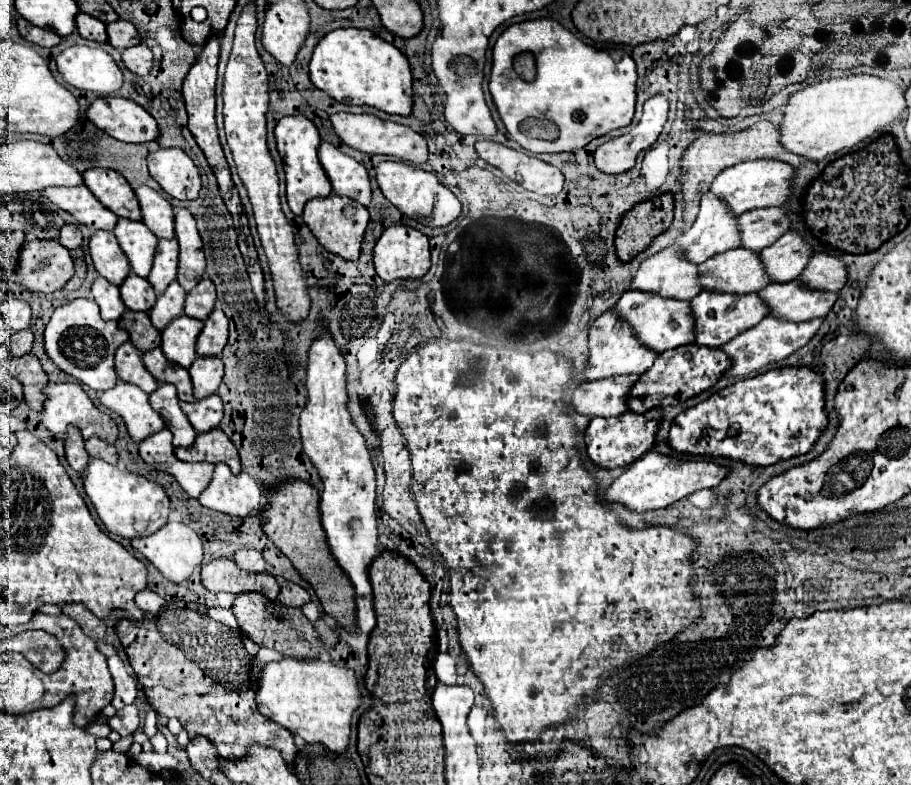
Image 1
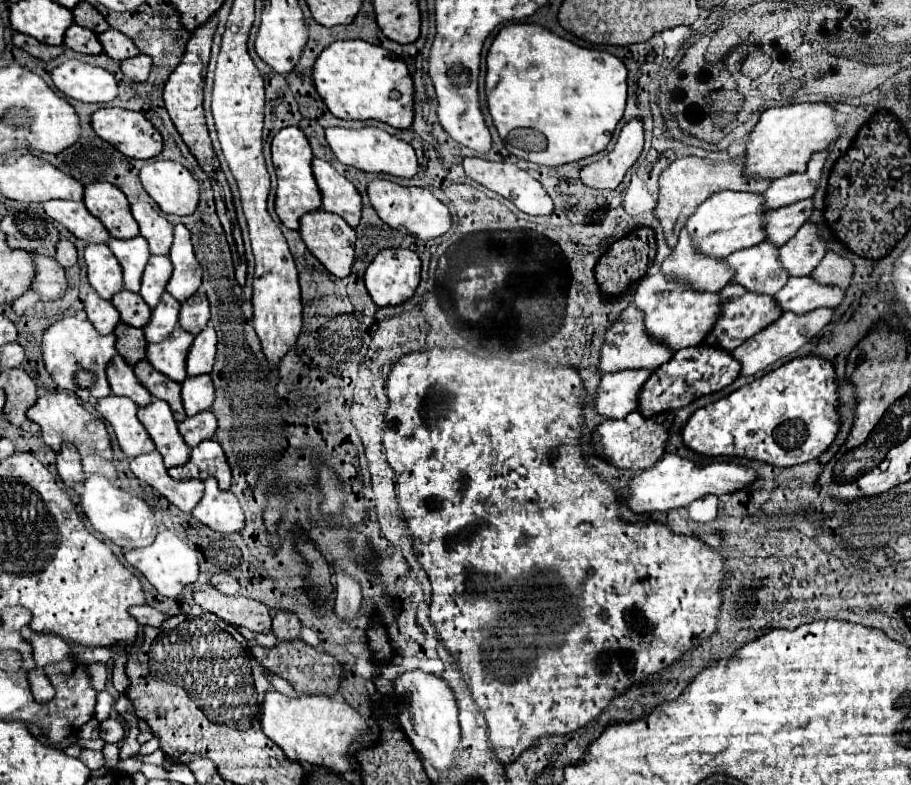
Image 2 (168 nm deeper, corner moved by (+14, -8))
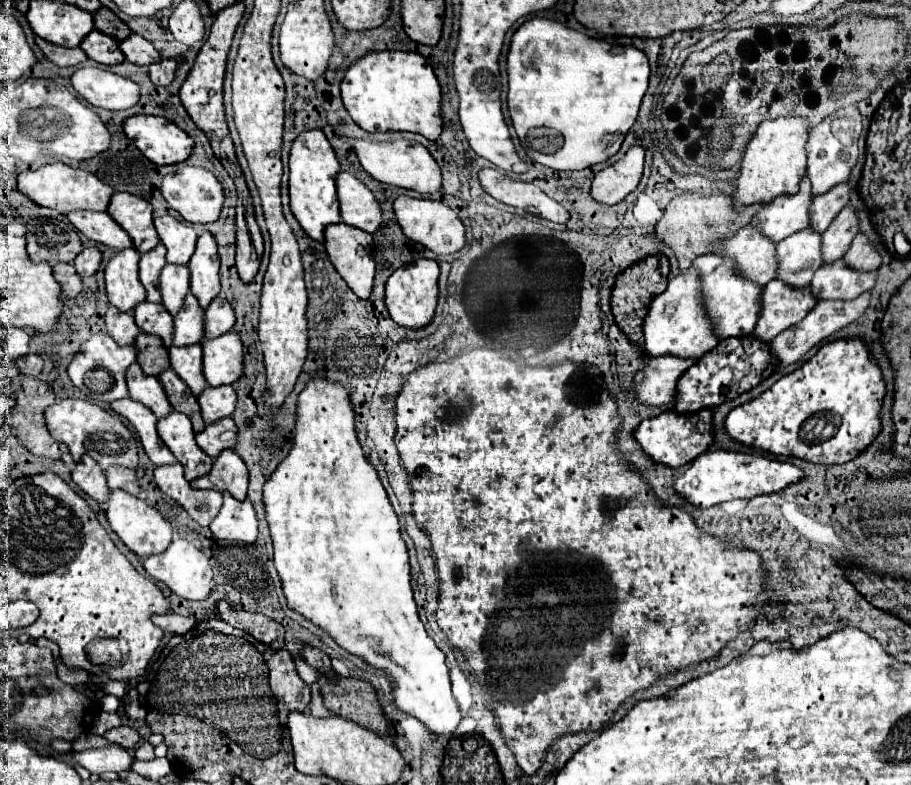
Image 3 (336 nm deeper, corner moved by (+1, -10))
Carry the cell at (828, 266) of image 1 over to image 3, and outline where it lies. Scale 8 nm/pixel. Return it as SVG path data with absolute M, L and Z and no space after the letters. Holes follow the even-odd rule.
M859 234L859 236L851 242L847 254L843 256L843 262L845 262L851 270L875 272L875 270L881 266L881 256L879 256L879 252L869 244L869 240L867 240L863 234Z

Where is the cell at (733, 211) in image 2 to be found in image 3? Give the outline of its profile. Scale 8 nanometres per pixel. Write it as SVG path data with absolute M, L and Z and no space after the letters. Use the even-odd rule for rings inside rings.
M805 176L795 196L777 196L751 218L749 226L757 228L759 234L777 244L783 238L807 228L807 206L811 200L811 182Z

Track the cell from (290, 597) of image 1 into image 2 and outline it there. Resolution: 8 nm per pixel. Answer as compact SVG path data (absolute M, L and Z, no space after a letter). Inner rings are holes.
M278 612L272 620L272 632L276 634L280 642L286 642L286 640L290 642L290 640L300 638L300 628L302 624L292 612Z

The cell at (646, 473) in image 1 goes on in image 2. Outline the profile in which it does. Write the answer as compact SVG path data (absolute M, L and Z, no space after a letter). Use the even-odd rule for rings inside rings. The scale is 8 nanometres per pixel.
M666 454L656 466L642 470L638 476L630 480L630 494L628 494L628 506L634 512L654 512L654 510L670 510L688 506L694 500L700 500L704 496L724 496L738 492L752 484L758 478L756 470L734 464L734 462L694 462L688 458L682 458L678 454Z

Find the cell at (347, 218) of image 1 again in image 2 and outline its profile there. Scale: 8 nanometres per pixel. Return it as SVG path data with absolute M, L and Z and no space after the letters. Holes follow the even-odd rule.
M324 210L302 216L300 236L308 250L338 278L346 278L354 264L354 230L340 218Z

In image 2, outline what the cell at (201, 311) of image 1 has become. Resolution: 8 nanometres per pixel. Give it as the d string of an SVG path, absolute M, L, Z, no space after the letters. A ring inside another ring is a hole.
M198 290L192 298L188 298L182 308L180 308L180 326L190 332L190 334L198 334L204 330L204 326L210 320L210 304L206 300L206 294L202 290Z

